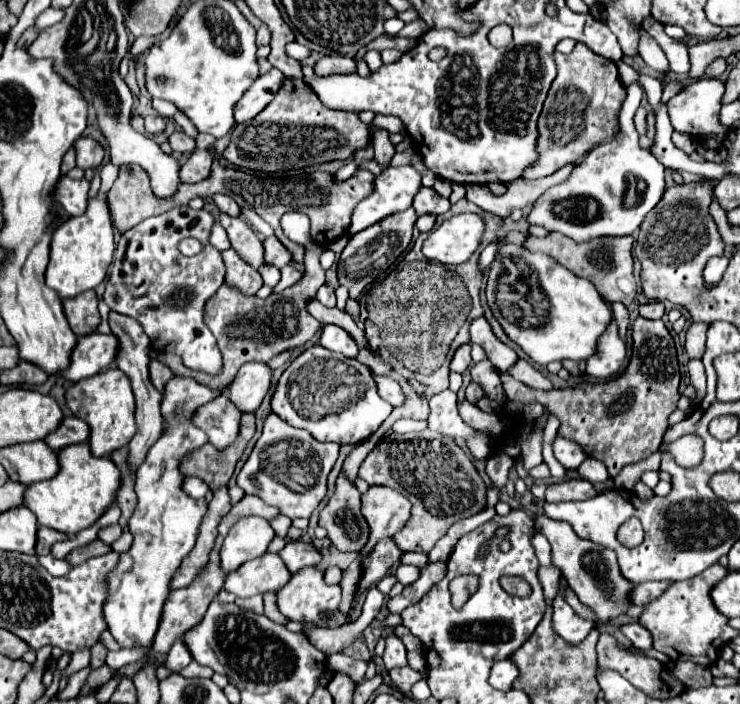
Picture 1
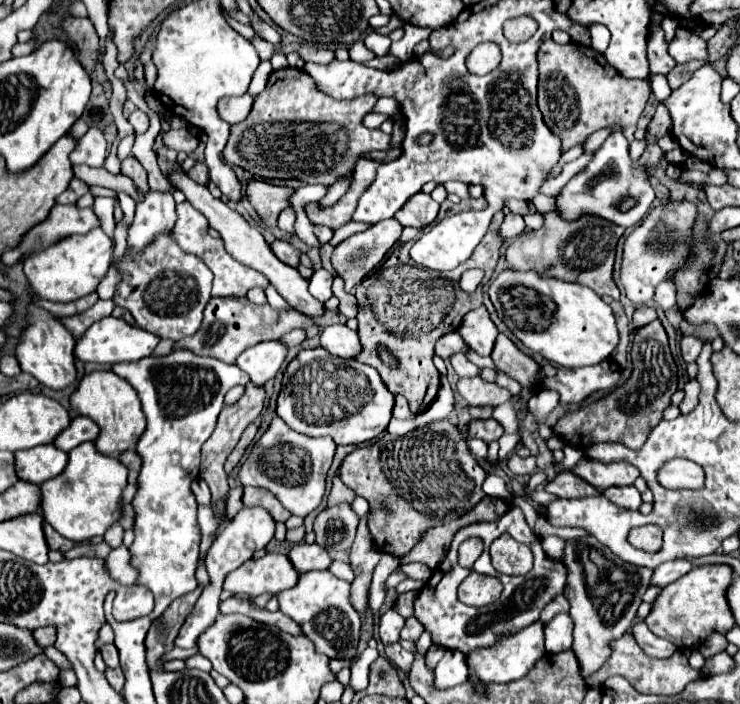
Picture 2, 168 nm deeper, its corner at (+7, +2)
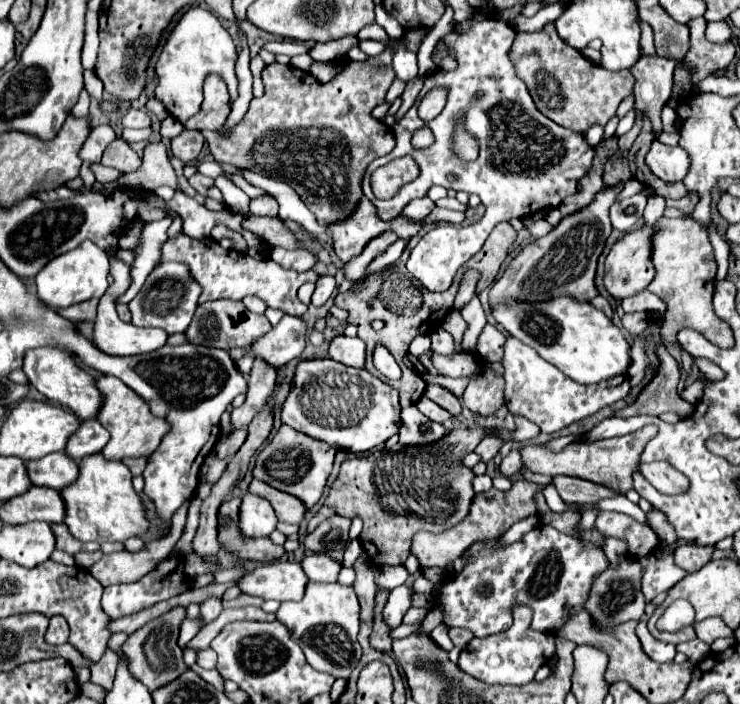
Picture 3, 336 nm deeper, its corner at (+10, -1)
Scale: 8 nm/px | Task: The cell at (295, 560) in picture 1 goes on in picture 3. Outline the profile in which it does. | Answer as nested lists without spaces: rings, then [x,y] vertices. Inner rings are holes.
[[[310,553],[302,561],[302,569],[310,577],[310,581],[332,583],[332,581],[338,581],[338,573],[342,565],[324,553]]]

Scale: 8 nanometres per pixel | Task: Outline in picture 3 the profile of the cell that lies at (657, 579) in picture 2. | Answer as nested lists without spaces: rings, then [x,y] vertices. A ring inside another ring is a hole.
[[[686,543],[686,545],[680,545],[674,551],[674,555],[676,555],[676,563],[682,569],[686,569],[688,573],[694,573],[712,559],[712,551],[714,547],[696,547],[696,543]]]

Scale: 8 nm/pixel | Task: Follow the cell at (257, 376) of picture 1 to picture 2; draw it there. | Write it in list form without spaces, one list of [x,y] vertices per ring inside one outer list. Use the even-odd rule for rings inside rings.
[[[261,342],[253,348],[247,348],[237,358],[237,366],[249,374],[253,384],[265,386],[267,380],[275,378],[285,356],[287,348],[281,342]]]

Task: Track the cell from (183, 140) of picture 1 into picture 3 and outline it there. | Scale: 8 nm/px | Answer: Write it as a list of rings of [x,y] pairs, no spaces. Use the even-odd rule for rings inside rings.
[[[182,131],[178,137],[172,139],[172,153],[184,163],[190,163],[198,157],[202,145],[204,137],[200,131]]]

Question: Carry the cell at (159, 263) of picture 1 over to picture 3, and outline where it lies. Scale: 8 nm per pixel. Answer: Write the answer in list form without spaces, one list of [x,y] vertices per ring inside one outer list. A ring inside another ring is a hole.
[[[164,263],[148,275],[142,291],[130,301],[132,325],[136,325],[136,327],[162,327],[168,333],[182,333],[182,331],[186,331],[186,327],[192,321],[192,315],[198,307],[200,293],[202,293],[202,289],[190,277],[186,265]]]

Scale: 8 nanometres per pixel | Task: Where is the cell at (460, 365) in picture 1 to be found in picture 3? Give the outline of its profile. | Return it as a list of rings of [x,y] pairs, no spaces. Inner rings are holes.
[[[442,327],[436,329],[436,331],[432,331],[430,337],[432,337],[432,351],[434,351],[434,353],[450,355],[450,353],[456,351],[456,349],[454,349],[454,339],[452,339],[452,335],[450,335],[448,331],[444,331]]]

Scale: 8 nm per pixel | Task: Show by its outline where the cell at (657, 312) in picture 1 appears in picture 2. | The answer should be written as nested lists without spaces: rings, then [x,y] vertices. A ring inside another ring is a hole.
[[[641,304],[641,306],[637,306],[637,310],[635,310],[631,322],[633,322],[635,328],[641,328],[641,326],[653,322],[653,320],[657,320],[657,310],[655,310],[653,306],[645,306],[645,304]]]

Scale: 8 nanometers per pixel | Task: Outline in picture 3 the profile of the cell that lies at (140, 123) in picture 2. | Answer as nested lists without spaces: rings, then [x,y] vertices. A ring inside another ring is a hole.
[[[130,109],[124,119],[122,125],[130,127],[130,129],[142,129],[142,127],[150,127],[150,115],[144,109]]]

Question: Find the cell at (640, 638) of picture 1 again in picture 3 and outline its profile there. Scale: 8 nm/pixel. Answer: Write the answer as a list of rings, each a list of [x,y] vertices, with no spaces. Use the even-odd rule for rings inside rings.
[[[640,621],[638,627],[636,627],[636,635],[644,647],[644,653],[648,653],[650,659],[654,659],[656,663],[666,663],[666,661],[672,661],[674,655],[676,655],[676,645],[672,643],[664,643],[664,641],[658,641],[650,635],[648,627],[646,627],[646,621]]]

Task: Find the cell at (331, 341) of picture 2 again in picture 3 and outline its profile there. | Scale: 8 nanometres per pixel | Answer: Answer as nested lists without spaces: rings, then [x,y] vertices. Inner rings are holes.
[[[346,335],[334,337],[330,341],[330,359],[348,367],[364,369],[364,363],[366,363],[364,341],[358,337],[346,337]]]

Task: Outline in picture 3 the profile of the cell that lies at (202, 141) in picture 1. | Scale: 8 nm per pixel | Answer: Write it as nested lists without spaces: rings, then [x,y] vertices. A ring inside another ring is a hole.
[[[196,173],[194,177],[190,177],[188,179],[188,183],[202,195],[202,197],[206,197],[206,191],[208,191],[208,187],[212,187],[214,185],[214,179],[210,179],[210,177],[204,177],[204,175],[200,175],[200,173]]]

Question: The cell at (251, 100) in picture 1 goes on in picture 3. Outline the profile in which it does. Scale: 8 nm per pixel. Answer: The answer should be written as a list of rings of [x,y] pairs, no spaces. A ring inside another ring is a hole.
[[[208,75],[208,79],[204,81],[202,111],[192,119],[188,119],[184,123],[184,129],[216,131],[218,127],[222,127],[228,113],[230,113],[230,95],[228,95],[226,83],[216,75]]]

